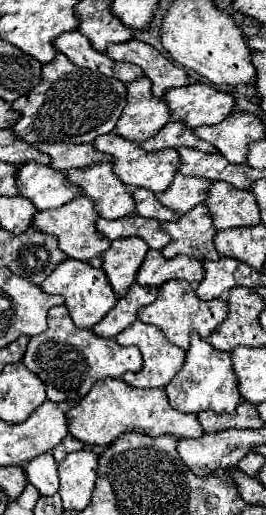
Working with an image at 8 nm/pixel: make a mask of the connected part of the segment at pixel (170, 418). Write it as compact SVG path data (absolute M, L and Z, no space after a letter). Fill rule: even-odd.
M106 378L94 384L94 388L68 412L70 434L84 444L110 446L124 432L142 432L158 438L174 434L176 438L200 438L204 434L196 414L182 414L168 404L164 390L138 390L128 386L122 378Z

